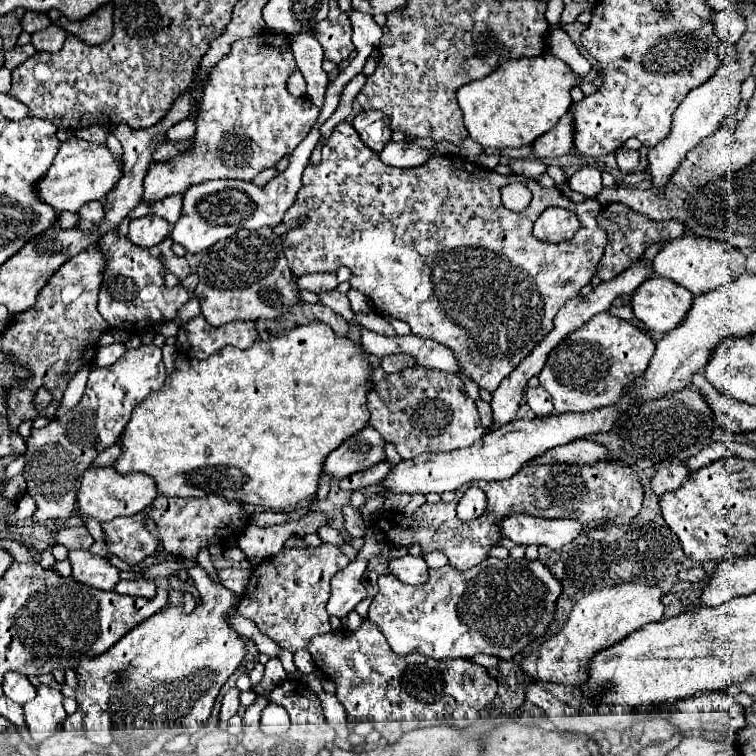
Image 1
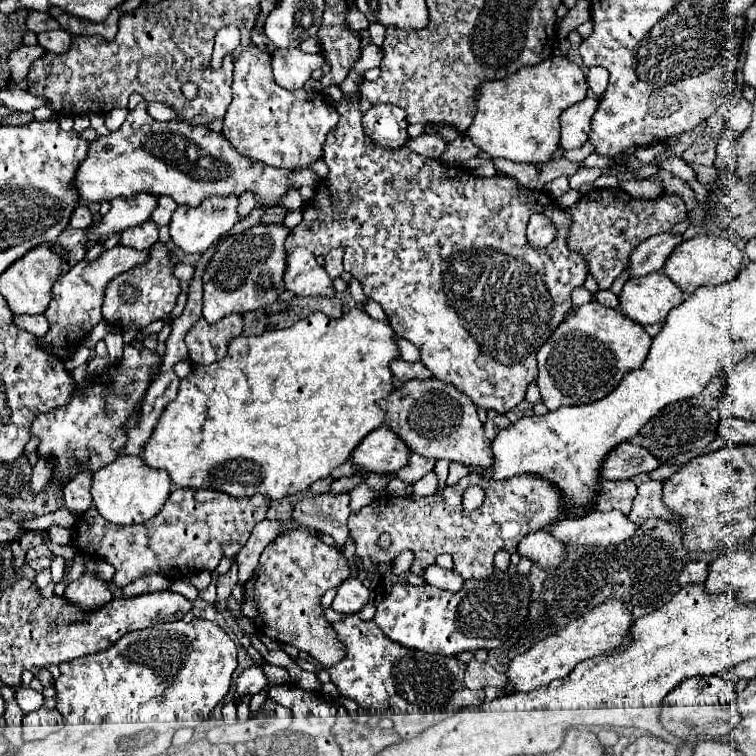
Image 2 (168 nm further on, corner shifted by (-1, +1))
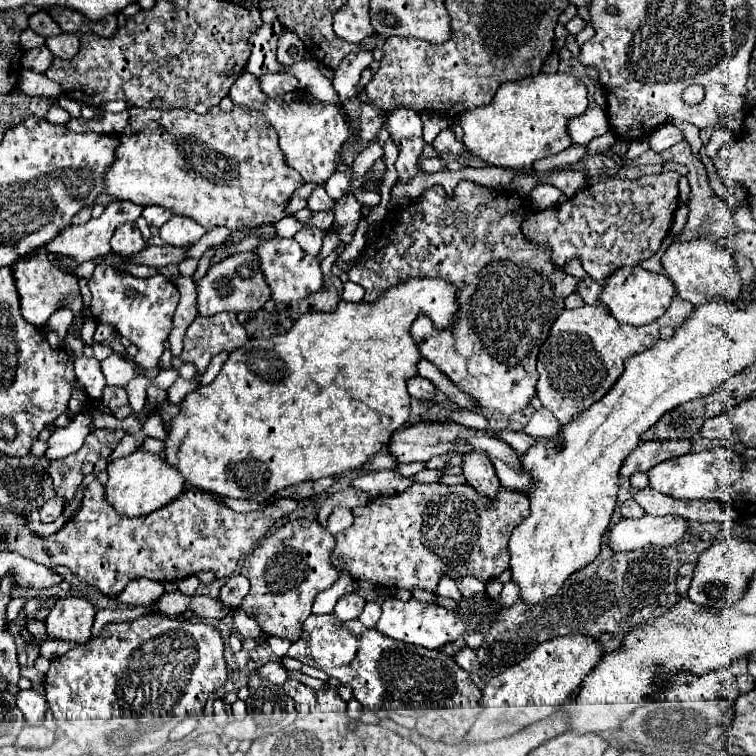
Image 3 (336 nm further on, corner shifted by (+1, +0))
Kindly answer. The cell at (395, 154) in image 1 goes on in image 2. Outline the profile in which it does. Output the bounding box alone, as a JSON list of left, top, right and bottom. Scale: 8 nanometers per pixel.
[406,135,446,159]

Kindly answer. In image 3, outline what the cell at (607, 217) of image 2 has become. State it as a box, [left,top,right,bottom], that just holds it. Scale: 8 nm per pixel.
[522,172,678,282]

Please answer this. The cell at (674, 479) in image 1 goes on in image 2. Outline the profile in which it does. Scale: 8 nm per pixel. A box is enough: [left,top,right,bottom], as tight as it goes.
[628,481,674,523]

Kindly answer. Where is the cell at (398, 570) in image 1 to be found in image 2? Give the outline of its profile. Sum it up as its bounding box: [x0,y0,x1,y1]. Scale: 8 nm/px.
[424,565,464,593]

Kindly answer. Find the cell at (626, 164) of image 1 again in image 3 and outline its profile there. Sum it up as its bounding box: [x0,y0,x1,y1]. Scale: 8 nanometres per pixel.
[662,142,738,242]

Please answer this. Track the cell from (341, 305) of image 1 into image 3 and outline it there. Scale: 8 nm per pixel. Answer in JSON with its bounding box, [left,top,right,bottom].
[256,238,324,302]

